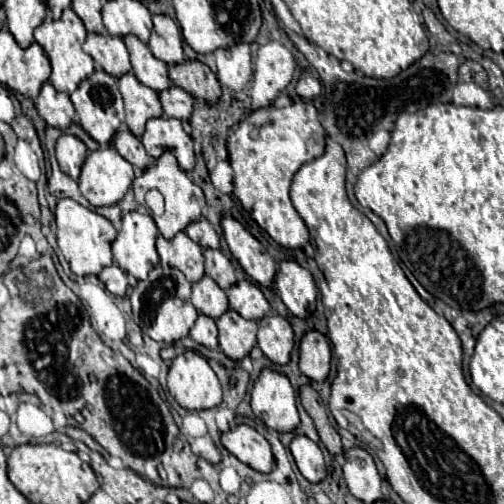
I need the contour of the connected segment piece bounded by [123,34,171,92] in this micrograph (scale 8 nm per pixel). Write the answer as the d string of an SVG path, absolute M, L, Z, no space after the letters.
M127 34L123 38L123 42L127 44L129 48L129 54L131 54L131 66L133 66L133 74L137 74L139 82L143 82L145 86L161 92L165 90L165 86L171 84L169 80L169 74L167 74L167 64L159 58L155 58L149 50L149 46L139 40L137 36L133 34Z

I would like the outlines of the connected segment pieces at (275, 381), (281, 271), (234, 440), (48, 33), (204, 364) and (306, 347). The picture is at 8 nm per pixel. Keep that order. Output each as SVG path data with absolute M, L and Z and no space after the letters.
M263 368L253 384L251 408L267 428L289 432L299 424L295 390L289 378L271 368Z
M281 260L275 274L275 288L283 304L293 316L307 318L315 312L317 286L309 270L299 266L295 260Z
M239 424L229 432L223 432L221 444L241 462L249 464L259 472L269 472L273 468L273 454L269 442L263 434L247 424Z
M67 8L63 12L63 16L59 20L51 20L51 18L45 18L45 22L35 30L35 42L43 46L45 54L49 56L51 60L51 76L49 76L49 82L61 90L61 92L67 92L71 94L81 80L85 80L91 72L93 72L93 58L83 50L83 42L85 42L85 36L87 36L87 30L85 30L85 24L81 22L81 18L71 10Z
M193 350L179 354L167 376L169 394L187 410L215 408L221 402L221 382L207 358Z
M319 330L303 334L299 344L299 370L309 378L323 382L331 366L331 346Z

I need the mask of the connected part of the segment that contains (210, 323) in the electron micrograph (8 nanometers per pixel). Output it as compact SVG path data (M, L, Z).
M199 314L197 322L193 324L191 328L191 338L207 348L217 348L217 326L215 326L215 320L205 316L205 314Z

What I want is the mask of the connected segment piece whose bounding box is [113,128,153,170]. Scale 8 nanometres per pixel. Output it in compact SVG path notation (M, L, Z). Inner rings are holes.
M121 128L117 134L115 134L115 140L113 140L113 146L117 148L117 152L125 158L125 160L129 160L133 166L137 166L137 168L147 168L151 162L153 162L153 158L145 152L145 148L143 148L143 144L141 144L141 138L139 136L135 136L131 130L127 130L127 128Z

